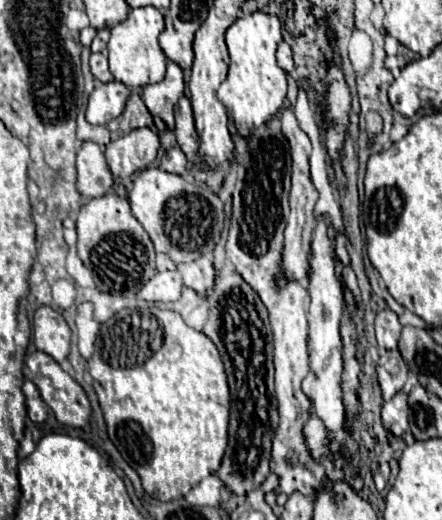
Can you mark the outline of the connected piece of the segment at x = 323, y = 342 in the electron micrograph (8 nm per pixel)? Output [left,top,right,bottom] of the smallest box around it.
[302,216,346,450]

